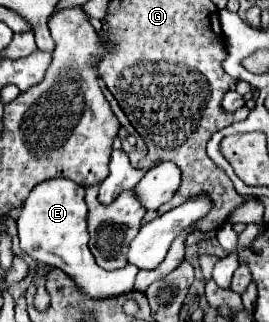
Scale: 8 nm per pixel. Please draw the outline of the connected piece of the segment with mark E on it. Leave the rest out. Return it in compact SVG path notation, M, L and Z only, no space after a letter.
M49 179L39 183L23 201L23 209L17 217L21 249L37 263L51 265L67 273L79 291L91 299L107 299L129 293L133 291L135 275L139 269L135 269L135 265L126 265L121 269L106 271L95 263L87 247L87 205L83 195L85 189L71 179Z

